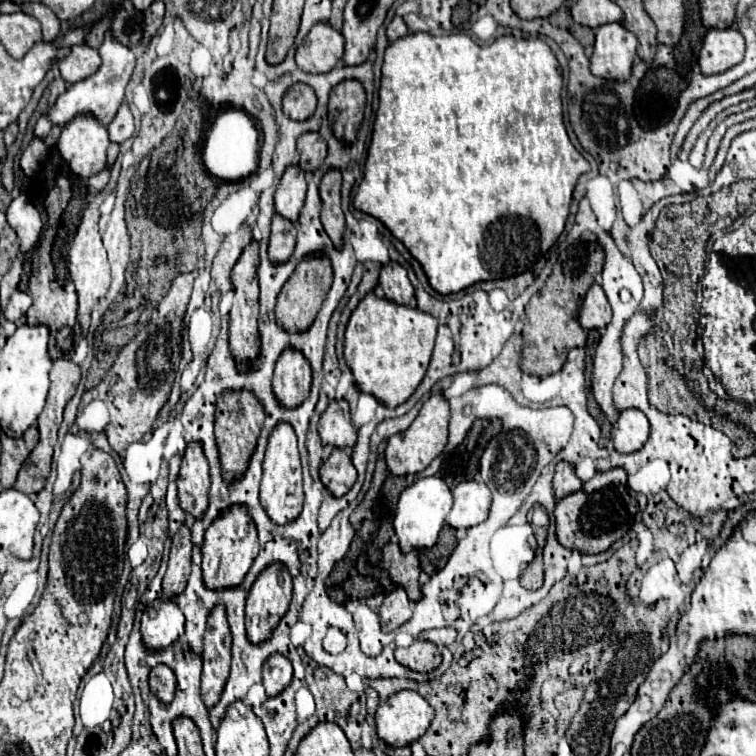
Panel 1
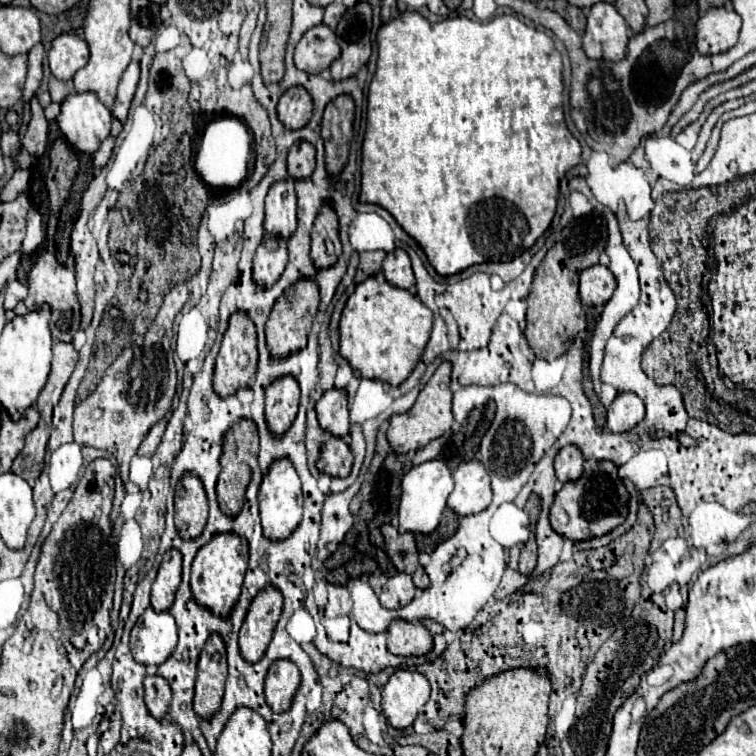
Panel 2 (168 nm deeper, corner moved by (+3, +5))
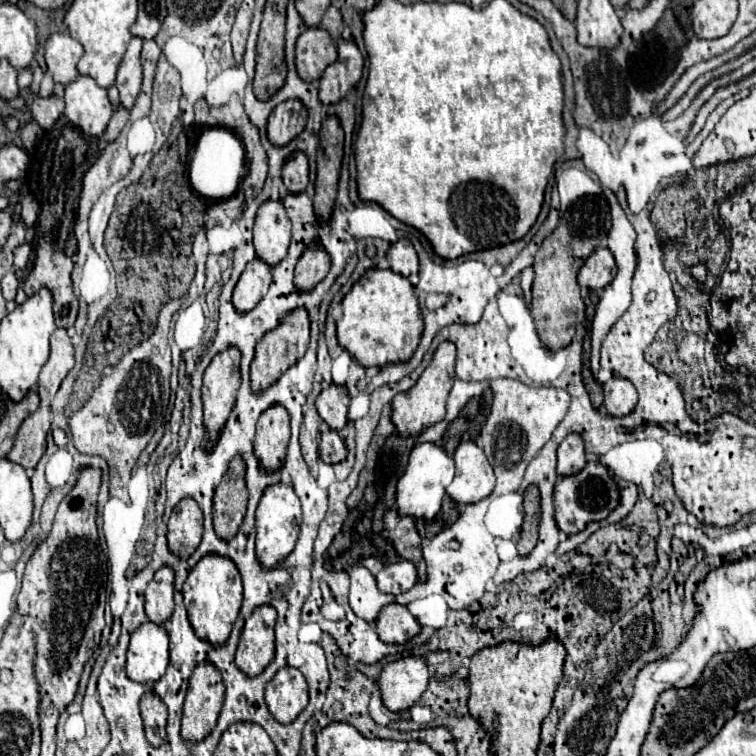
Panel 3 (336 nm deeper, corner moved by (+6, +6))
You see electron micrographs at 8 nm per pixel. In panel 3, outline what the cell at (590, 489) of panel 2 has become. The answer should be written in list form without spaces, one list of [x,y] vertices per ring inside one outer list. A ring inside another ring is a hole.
[[[590,461],[586,467],[570,477],[562,477],[554,487],[556,525],[564,533],[580,533],[590,521],[606,519],[620,503],[620,489],[610,471],[600,461]]]

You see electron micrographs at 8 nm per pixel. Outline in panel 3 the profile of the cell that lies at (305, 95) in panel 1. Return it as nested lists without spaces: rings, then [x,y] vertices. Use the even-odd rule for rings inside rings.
[[[298,99],[280,103],[268,117],[268,139],[274,145],[290,143],[306,127],[308,111]]]

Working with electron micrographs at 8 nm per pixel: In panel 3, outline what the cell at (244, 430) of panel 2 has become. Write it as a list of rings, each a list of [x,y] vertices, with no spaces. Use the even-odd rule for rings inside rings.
[[[236,455],[230,461],[222,483],[214,493],[214,531],[222,539],[232,539],[238,533],[238,527],[246,513],[248,489],[246,489],[246,463],[242,455]]]

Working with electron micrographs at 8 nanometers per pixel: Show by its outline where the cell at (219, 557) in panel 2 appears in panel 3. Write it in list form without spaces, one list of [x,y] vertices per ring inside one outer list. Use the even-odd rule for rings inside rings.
[[[204,555],[190,571],[182,593],[190,623],[200,639],[208,639],[210,643],[224,643],[242,605],[242,577],[236,563],[226,555]]]

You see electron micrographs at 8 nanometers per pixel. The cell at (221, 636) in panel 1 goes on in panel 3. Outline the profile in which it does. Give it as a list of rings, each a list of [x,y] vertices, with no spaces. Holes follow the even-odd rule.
[[[210,661],[196,665],[190,677],[184,715],[182,737],[188,741],[204,739],[214,727],[224,701],[224,683],[218,667]]]

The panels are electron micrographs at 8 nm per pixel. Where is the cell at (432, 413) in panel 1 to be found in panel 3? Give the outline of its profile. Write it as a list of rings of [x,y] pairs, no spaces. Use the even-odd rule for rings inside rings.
[[[442,343],[436,349],[434,359],[426,367],[426,371],[420,375],[416,387],[412,387],[412,391],[406,391],[406,393],[400,393],[394,397],[392,423],[400,437],[404,437],[404,439],[418,437],[424,429],[428,429],[430,425],[434,425],[446,417],[446,399],[448,399],[448,393],[450,393],[452,381],[454,381],[454,357],[456,357],[454,343]]]

